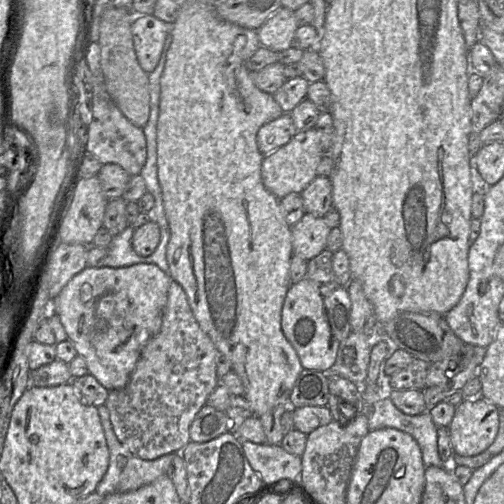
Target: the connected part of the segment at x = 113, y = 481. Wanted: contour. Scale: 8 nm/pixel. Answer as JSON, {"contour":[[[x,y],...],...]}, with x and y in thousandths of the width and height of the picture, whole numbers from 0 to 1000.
{"contour":[[[208,802],[192,808],[198,825],[200,841],[206,851],[214,893],[216,893],[216,923],[212,937],[202,952],[192,962],[188,972],[200,984],[218,980],[248,978],[266,974],[282,964],[306,956],[312,948],[331,938],[347,901],[329,901],[308,913],[284,913],[264,903],[232,869],[218,833],[216,815]]]}

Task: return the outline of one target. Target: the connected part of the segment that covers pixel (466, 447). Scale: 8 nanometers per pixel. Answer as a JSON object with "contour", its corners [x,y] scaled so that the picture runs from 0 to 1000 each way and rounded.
{"contour":[[[956,788],[919,794],[889,847],[901,901],[944,905],[966,893],[990,853],[992,812]]]}

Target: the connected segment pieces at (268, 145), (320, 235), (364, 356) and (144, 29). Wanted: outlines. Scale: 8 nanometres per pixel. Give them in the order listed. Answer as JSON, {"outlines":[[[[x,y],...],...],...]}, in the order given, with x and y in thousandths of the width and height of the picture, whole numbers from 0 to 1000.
{"outlines":[[[[563,224],[512,258],[508,282],[514,300],[526,310],[567,288],[589,264],[577,226]]],[[[605,423],[595,438],[577,450],[581,504],[615,518],[647,494],[649,470],[657,454],[647,446],[641,433]]],[[[750,637],[740,649],[738,665],[696,657],[692,667],[675,681],[659,740],[716,768],[728,748],[742,675],[752,671],[756,671],[756,643]]],[[[304,28],[270,30],[260,48],[260,65],[272,119],[290,145],[300,145],[319,113],[333,69],[331,46]]]]}

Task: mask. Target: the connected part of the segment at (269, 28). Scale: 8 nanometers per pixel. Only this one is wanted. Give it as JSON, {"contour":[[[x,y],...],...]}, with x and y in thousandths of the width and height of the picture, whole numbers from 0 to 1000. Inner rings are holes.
{"contour":[[[560,12],[510,60],[516,87],[546,103],[569,99],[591,54],[585,22]]]}

